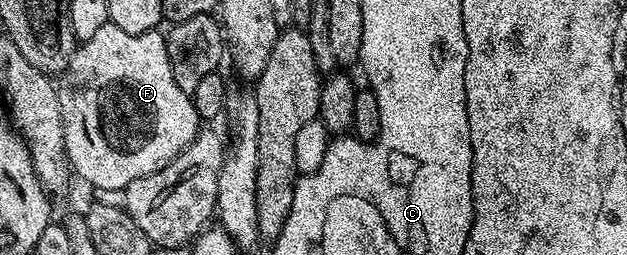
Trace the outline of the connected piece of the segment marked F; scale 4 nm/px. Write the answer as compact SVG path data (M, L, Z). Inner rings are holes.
M107 22L95 37L84 40L74 51L69 68L56 84L63 117L65 153L70 168L101 191L124 192L131 181L163 169L180 151L190 147L199 130L199 120L190 95L175 85L167 57L165 35L160 30L132 35Z

